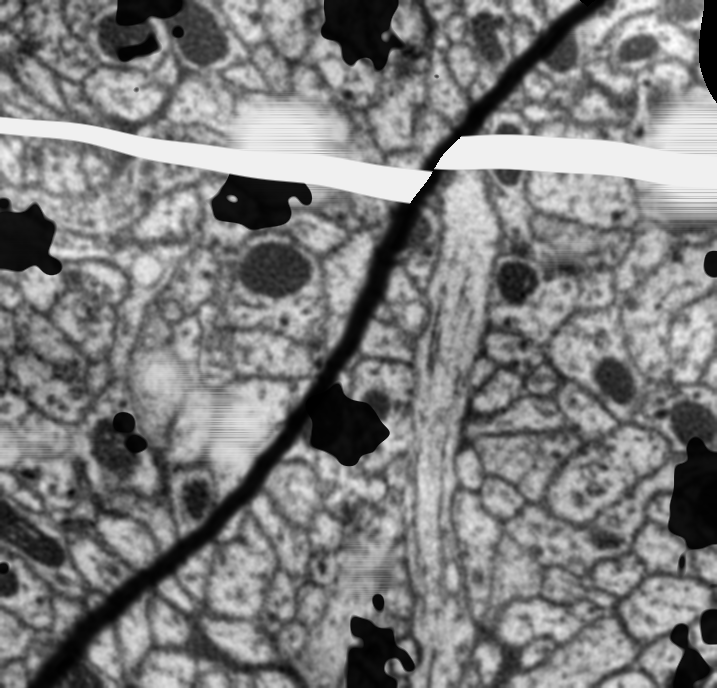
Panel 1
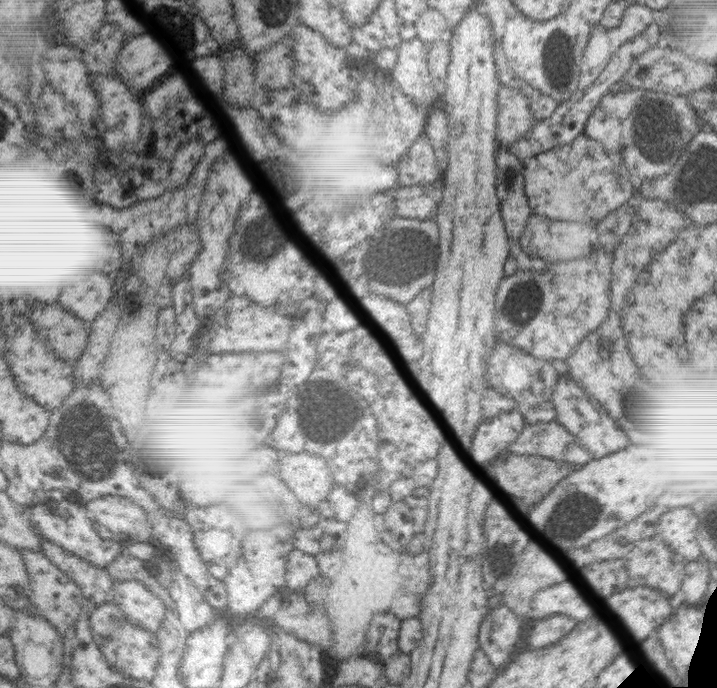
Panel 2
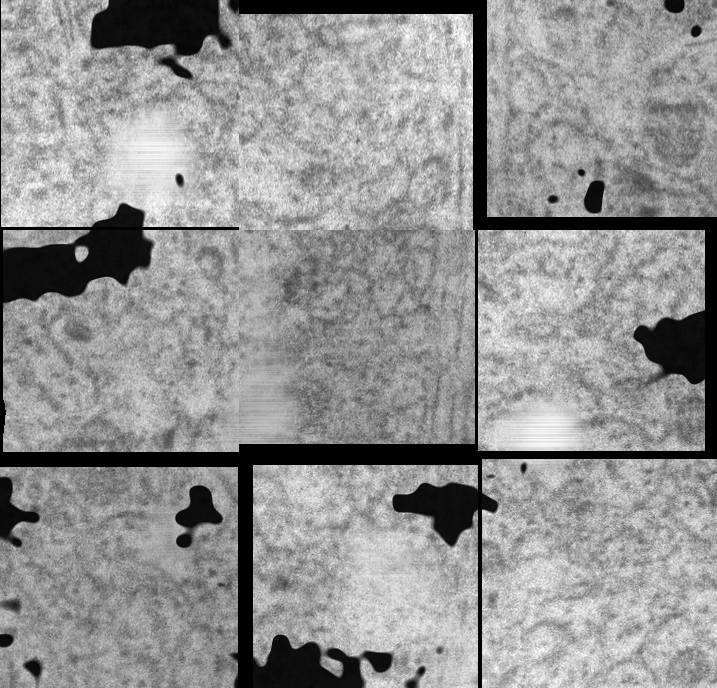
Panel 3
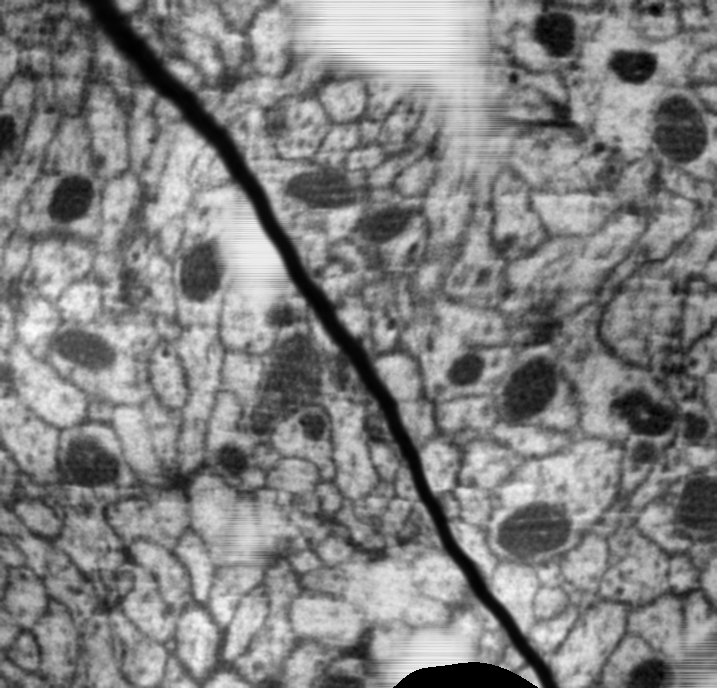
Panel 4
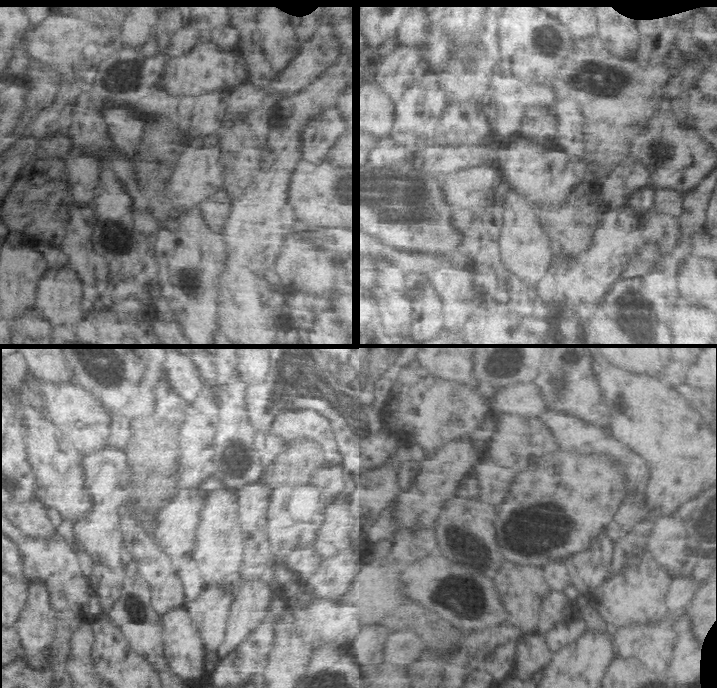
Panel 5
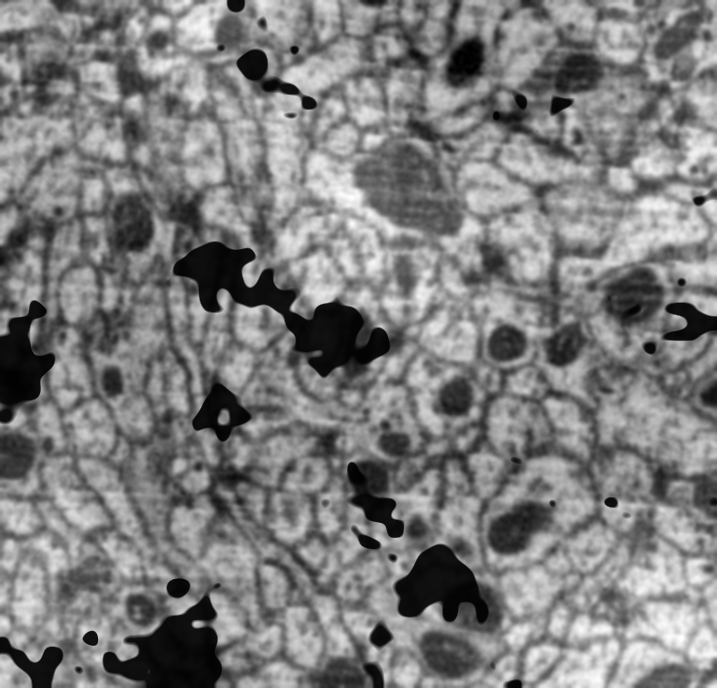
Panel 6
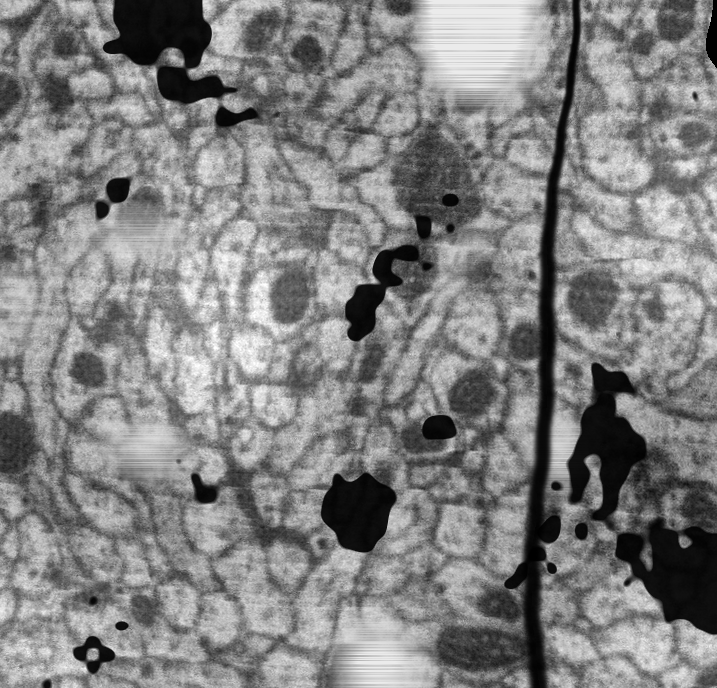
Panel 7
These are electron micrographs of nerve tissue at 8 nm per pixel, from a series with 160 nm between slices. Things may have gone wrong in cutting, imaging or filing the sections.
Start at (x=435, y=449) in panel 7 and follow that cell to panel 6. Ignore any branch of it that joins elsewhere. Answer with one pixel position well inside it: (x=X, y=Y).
(x=385, y=426)

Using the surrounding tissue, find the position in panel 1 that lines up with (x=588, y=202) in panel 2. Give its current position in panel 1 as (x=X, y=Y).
(x=585, y=206)

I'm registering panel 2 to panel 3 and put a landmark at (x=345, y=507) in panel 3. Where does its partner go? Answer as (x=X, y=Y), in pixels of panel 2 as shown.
(x=336, y=496)

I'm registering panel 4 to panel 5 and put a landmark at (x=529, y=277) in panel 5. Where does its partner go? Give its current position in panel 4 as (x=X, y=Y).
(x=518, y=260)

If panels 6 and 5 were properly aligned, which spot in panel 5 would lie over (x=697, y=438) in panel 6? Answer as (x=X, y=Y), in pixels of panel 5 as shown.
(x=711, y=453)

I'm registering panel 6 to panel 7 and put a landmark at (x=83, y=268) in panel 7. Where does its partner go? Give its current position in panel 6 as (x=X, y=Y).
(x=76, y=269)

